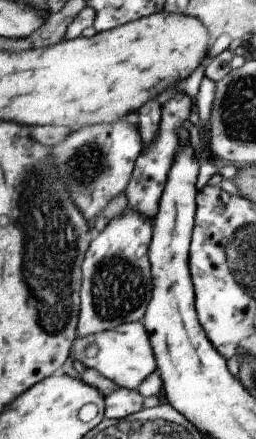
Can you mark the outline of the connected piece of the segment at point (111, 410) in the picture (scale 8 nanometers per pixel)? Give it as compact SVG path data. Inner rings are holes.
M127 388L115 389L104 398L104 417L112 420L132 418L134 413L144 408L144 397L138 390Z

